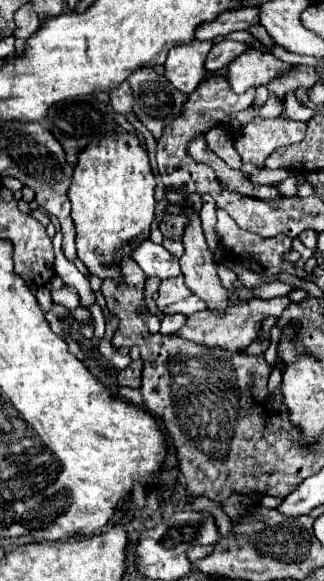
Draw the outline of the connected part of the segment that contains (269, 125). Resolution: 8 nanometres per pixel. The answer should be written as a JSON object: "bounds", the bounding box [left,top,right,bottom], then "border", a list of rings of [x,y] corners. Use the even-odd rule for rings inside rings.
{"bounds":[234,118,306,166],"border":[[[254,118],[246,128],[234,134],[234,146],[242,162],[264,166],[266,156],[286,144],[296,144],[304,138],[306,124],[284,118]]]}

